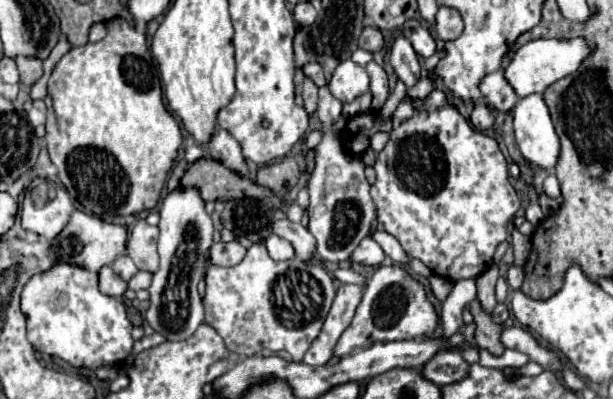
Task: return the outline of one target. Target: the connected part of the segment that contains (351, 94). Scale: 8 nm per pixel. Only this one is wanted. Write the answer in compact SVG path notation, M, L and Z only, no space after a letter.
M342 61L334 75L332 75L332 81L328 83L330 87L330 93L342 101L342 103L350 103L354 101L356 97L368 93L370 89L370 77L366 73L364 67L356 65L354 61Z

